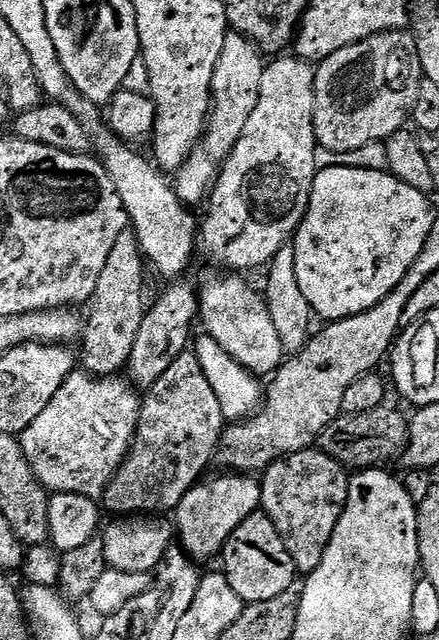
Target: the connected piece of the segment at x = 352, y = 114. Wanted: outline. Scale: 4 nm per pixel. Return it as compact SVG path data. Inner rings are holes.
M402 30L374 34L317 63L314 135L319 147L346 153L373 142L385 143L407 125L422 79L414 37Z

